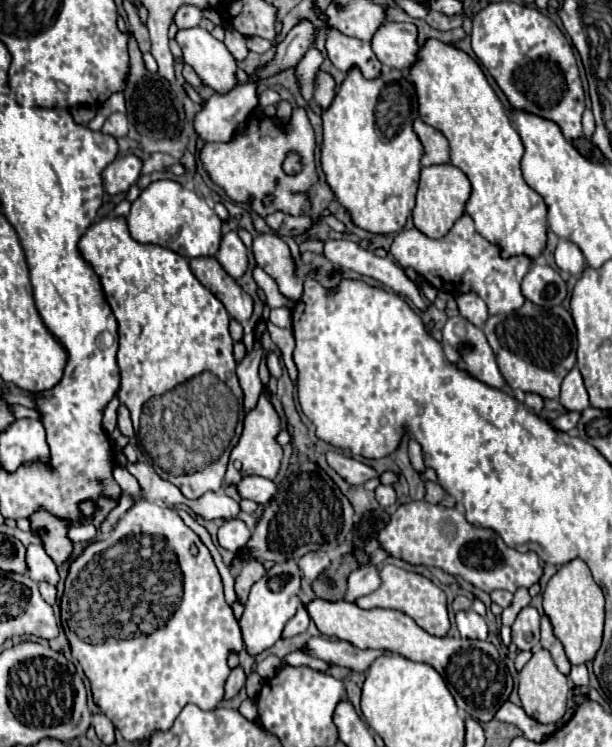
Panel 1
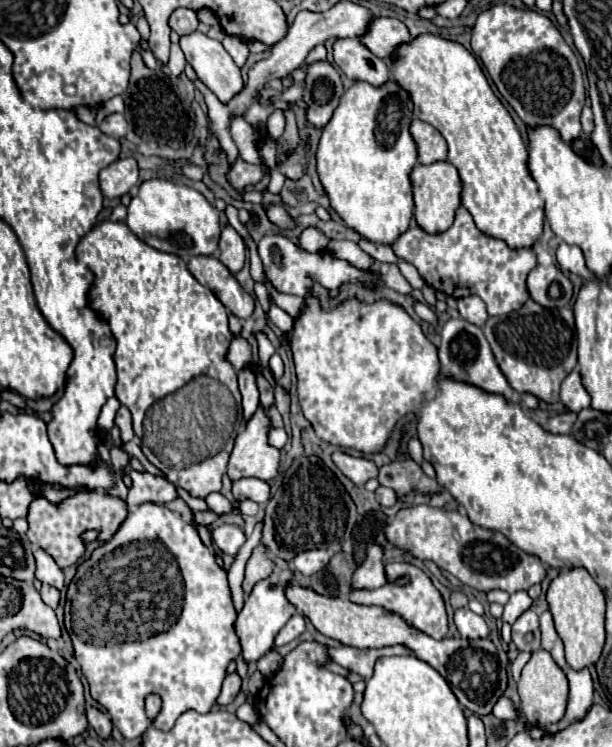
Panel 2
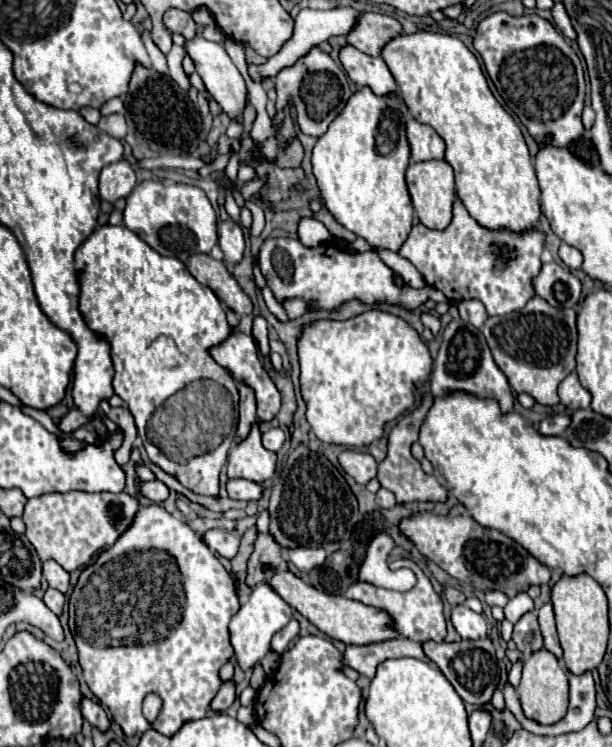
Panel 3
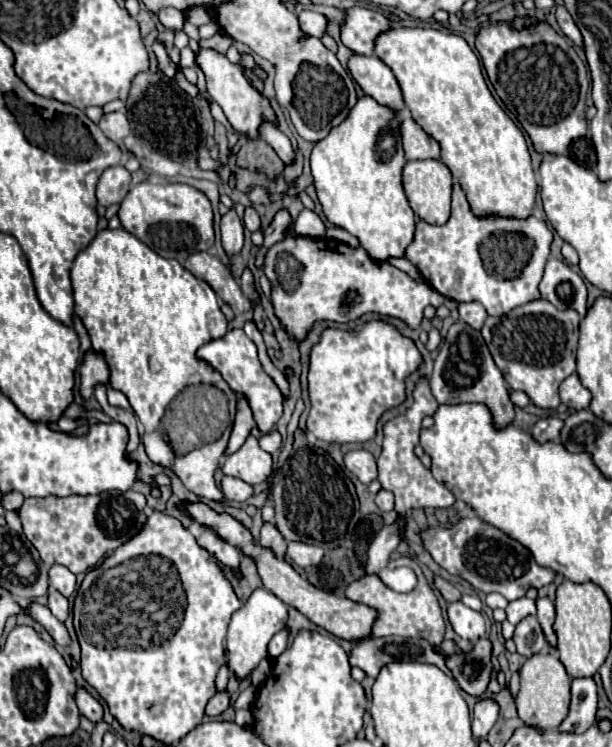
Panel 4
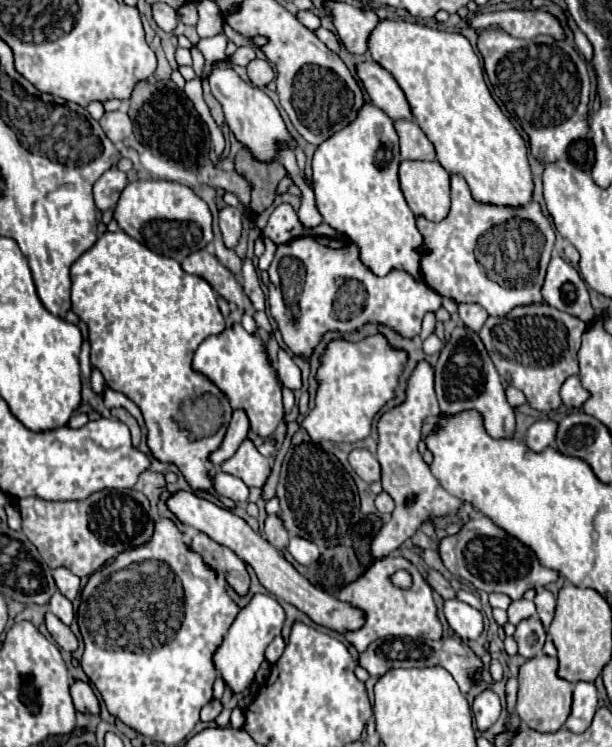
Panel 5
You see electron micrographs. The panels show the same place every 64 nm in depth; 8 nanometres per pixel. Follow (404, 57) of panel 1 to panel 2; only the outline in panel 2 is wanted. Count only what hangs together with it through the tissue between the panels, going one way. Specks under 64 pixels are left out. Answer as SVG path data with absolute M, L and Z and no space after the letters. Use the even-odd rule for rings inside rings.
M374 18L370 30L360 38L360 42L370 48L372 54L382 58L386 64L394 60L394 52L400 44L410 42L412 36L404 22L396 18Z

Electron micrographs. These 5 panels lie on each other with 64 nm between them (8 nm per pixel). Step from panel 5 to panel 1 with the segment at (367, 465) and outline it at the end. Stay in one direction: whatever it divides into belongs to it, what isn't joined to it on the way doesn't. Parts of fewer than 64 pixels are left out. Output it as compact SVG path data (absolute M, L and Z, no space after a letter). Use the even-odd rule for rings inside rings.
M326 452L326 462L330 468L334 468L348 484L364 484L370 478L376 478L376 470L366 466L364 462L358 462L354 458L348 458L340 452Z

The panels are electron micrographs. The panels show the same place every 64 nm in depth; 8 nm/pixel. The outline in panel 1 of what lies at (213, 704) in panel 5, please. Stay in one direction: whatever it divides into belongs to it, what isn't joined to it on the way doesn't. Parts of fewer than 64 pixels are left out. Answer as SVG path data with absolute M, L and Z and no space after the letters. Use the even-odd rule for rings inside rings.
M236 666L232 670L232 674L228 676L228 682L226 682L226 698L236 696L238 690L244 686L244 682L246 682L246 674L244 674L244 670L240 666Z

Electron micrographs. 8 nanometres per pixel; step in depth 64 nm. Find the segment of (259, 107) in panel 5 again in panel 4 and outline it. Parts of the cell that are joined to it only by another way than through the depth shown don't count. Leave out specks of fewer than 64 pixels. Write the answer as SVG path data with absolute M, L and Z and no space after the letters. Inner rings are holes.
M198 48L196 64L200 66L200 70L202 70L204 76L206 76L208 94L220 104L220 108L224 110L228 122L232 124L232 128L234 128L238 134L248 134L250 138L258 138L258 126L260 126L260 122L262 122L262 120L274 122L274 110L270 108L268 100L246 82L246 78L242 76L240 68L234 66L234 64L226 58L226 54L216 52L214 48Z

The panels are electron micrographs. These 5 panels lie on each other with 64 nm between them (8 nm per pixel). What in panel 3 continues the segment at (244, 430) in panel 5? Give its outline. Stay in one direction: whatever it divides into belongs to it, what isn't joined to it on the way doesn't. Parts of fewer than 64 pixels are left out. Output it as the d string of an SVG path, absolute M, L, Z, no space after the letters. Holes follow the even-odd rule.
M240 382L238 390L240 390L240 420L238 420L236 442L246 438L252 422L256 420L256 398L252 394L252 388L244 386L244 382Z

